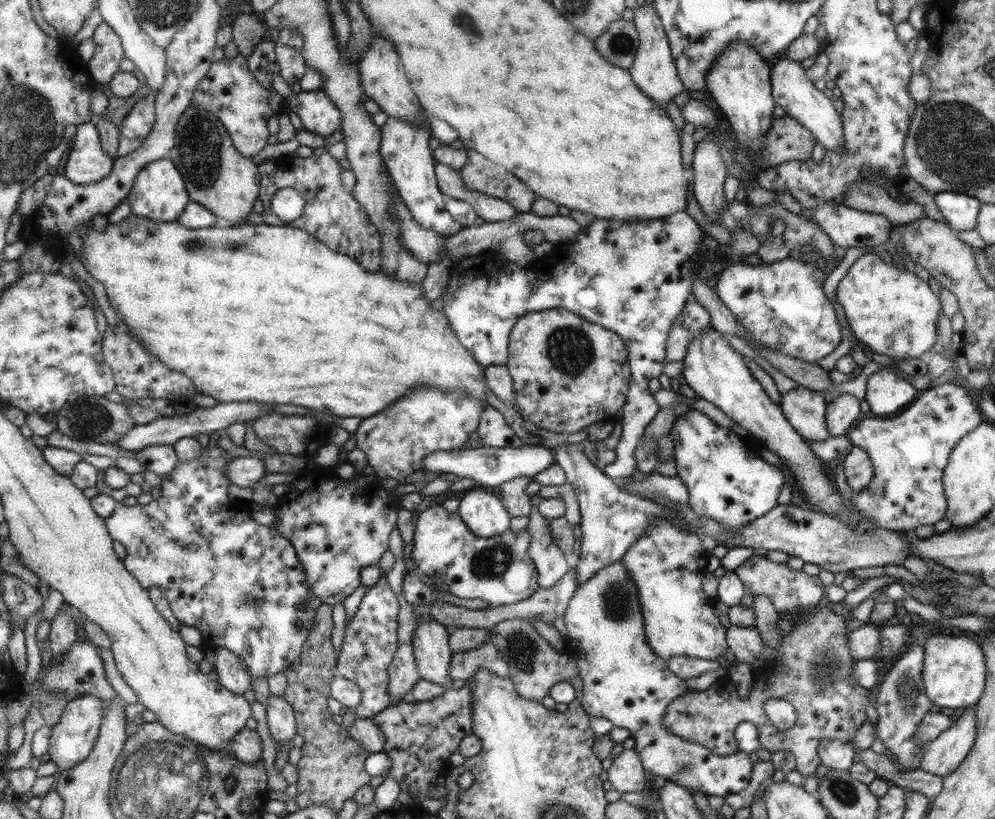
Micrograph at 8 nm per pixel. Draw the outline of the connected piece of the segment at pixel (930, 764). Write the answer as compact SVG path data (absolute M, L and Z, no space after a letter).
M975 706L963 708L963 714L955 720L955 724L952 724L946 731L943 731L935 740L929 742L920 763L920 769L923 772L928 772L941 778L958 768L962 760L969 754L971 748L974 747L975 736L978 734L977 724L975 724L974 719L975 709Z

